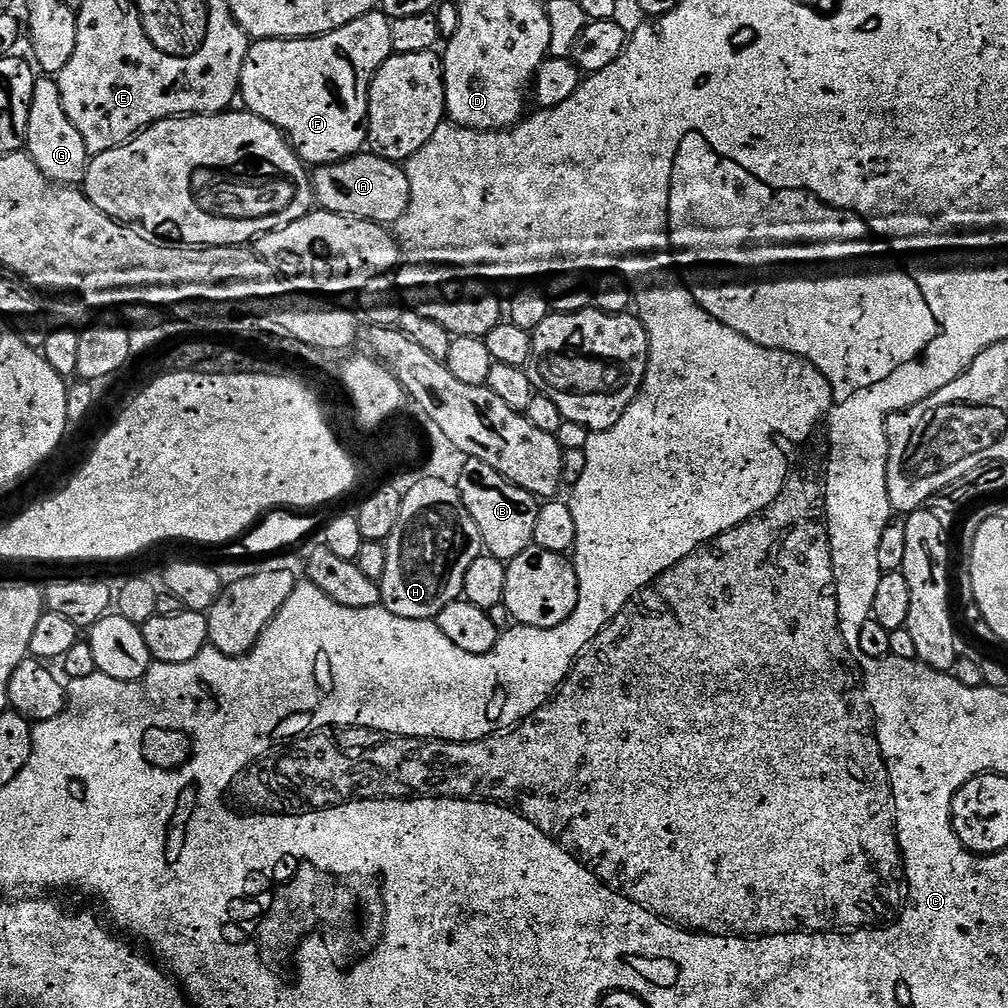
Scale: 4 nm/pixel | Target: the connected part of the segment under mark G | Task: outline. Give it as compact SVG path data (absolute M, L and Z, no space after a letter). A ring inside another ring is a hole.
M37 79L34 86L34 102L30 106L30 130L26 149L32 161L46 174L46 178L57 186L83 185L88 173L90 159L86 150L86 142L82 142L82 134L70 118L66 118L66 110L62 110L62 94L58 90L55 79Z

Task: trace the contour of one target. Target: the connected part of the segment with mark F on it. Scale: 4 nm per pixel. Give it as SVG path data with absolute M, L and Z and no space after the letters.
M373 10L362 18L350 22L333 32L327 32L321 36L306 36L302 40L258 40L249 47L246 54L246 62L242 62L242 74L240 75L239 99L244 99L243 107L254 113L258 118L270 122L275 128L279 128L288 137L296 155L308 166L321 164L340 164L351 156L359 156L365 151L368 142L368 95L372 79L378 69L394 55L390 40L390 28L392 20L385 16L383 11Z

